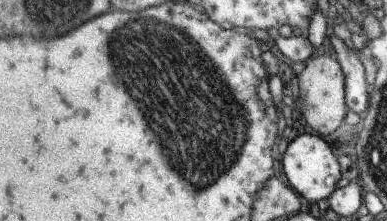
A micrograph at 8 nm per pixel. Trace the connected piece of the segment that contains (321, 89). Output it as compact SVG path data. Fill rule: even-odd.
M320 52L310 57L305 69L300 73L299 87L297 98L301 102L301 113L305 121L314 129L313 132L327 136L337 131L348 107L346 105L344 73L335 56Z

